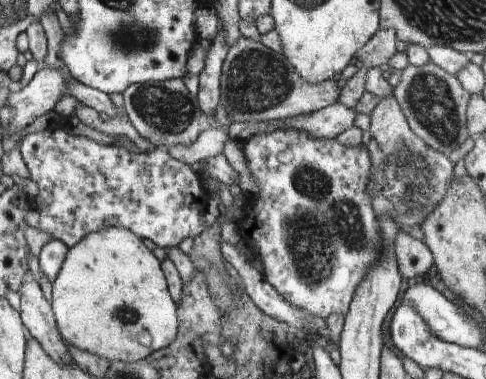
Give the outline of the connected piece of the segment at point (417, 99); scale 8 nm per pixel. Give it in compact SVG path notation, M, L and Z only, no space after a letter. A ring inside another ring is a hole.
M431 60L421 67L409 64L402 71L394 93L407 123L428 146L437 153L449 156L470 137L466 117L469 93L463 89L457 77L437 67Z

